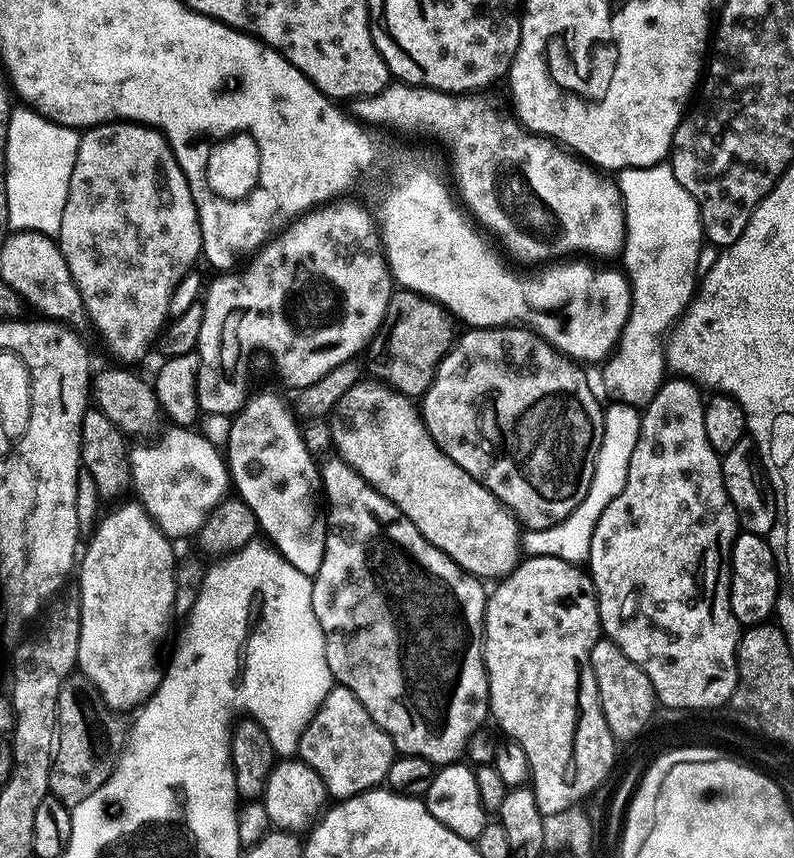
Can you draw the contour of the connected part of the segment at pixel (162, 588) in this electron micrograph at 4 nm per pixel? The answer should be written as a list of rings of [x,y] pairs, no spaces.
[[[131,502],[132,504],[120,504],[113,512],[105,511],[99,517],[98,523],[95,525],[94,531],[91,533],[92,541],[88,544],[88,549],[83,549],[82,555],[78,560],[78,576],[80,572],[80,588],[78,587],[78,595],[80,598],[81,608],[81,637],[78,638],[78,656],[77,665],[79,671],[90,678],[90,682],[94,682],[94,686],[102,694],[102,698],[114,709],[125,710],[124,708],[132,708],[136,710],[141,707],[160,687],[162,679],[162,664],[160,668],[160,643],[164,640],[164,635],[168,632],[168,623],[174,620],[172,611],[172,603],[174,602],[174,594],[176,593],[176,569],[178,567],[178,556],[172,553],[173,541],[165,536],[155,521],[152,520],[150,513],[145,510],[144,505],[139,502]]]

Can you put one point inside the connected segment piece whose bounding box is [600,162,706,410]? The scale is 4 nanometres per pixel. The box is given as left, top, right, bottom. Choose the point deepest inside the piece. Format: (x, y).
(663, 233)

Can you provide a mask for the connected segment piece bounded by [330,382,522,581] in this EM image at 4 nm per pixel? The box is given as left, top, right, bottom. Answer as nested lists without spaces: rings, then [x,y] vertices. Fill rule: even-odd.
[[[361,382],[350,386],[350,390],[346,390],[346,394],[342,394],[342,398],[337,402],[334,411],[330,416],[330,423],[332,425],[332,439],[334,441],[334,448],[340,452],[339,455],[359,472],[360,476],[368,483],[374,485],[381,494],[387,497],[388,500],[394,502],[402,510],[402,514],[406,514],[406,518],[410,518],[410,522],[414,522],[414,526],[422,534],[422,538],[426,538],[438,550],[442,550],[447,554],[452,561],[463,568],[471,576],[479,576],[485,581],[495,581],[497,578],[509,576],[515,571],[517,565],[522,560],[522,528],[518,523],[515,515],[506,507],[502,501],[497,498],[490,490],[486,490],[486,486],[482,486],[470,474],[466,474],[466,470],[462,470],[462,466],[458,466],[458,462],[454,462],[441,448],[436,445],[434,438],[426,430],[423,417],[420,415],[419,409],[416,408],[409,397],[403,396],[400,392],[395,392],[394,389],[387,385],[378,382]]]

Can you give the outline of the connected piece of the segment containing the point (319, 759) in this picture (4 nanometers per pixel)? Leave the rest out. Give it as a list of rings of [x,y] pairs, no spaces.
[[[332,687],[326,698],[318,706],[314,718],[304,727],[300,736],[299,759],[310,765],[314,774],[322,778],[325,793],[337,801],[349,800],[371,788],[379,788],[387,781],[390,766],[397,758],[396,747],[388,737],[366,714],[366,706],[354,698],[348,688]]]

